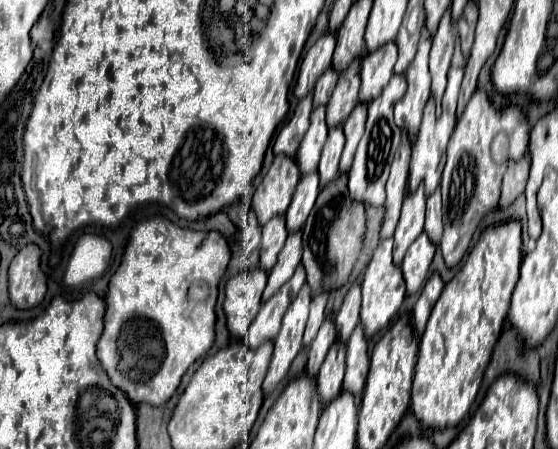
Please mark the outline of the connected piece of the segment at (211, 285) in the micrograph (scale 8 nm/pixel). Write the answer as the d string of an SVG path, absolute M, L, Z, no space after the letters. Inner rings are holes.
M165 217L139 223L123 253L121 265L111 277L105 295L105 329L97 341L97 357L111 383L133 403L165 405L181 383L185 371L195 363L215 339L217 285L229 263L229 245L219 231L189 231L173 225Z

